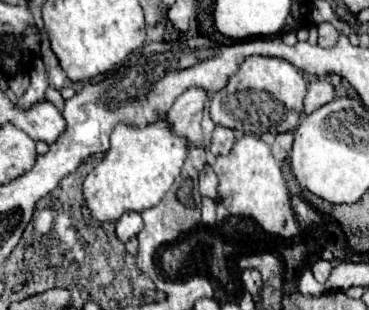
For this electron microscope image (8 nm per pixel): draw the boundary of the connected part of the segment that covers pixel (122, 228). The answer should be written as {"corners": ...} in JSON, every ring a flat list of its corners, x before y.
{"corners":[[126,212,118,222,116,222,116,236,120,242,128,242,132,236,136,236,144,228,142,216,138,212]]}

